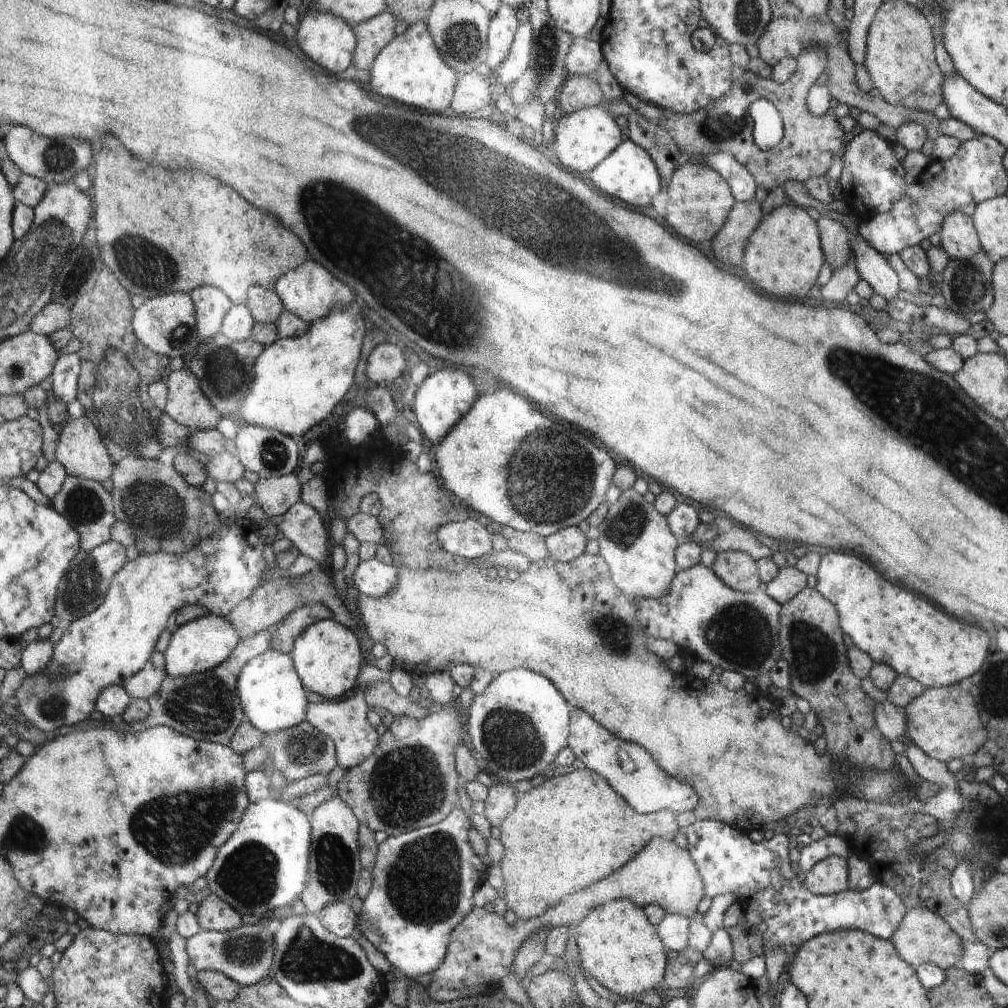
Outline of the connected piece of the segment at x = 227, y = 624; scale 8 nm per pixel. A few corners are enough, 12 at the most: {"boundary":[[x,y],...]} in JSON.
{"boundary":[[227,616],[179,627],[165,652],[169,674],[218,668],[241,645]]}

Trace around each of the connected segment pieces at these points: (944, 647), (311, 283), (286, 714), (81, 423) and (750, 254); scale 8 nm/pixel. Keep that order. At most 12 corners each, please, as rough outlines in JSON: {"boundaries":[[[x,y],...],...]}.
{"boundaries":[[[824,554],[815,589],[874,663],[926,689],[978,672],[982,628]],[[314,260],[276,282],[285,311],[320,320],[352,290]],[[270,647],[240,677],[246,718],[264,734],[298,726],[308,694]],[[86,415],[59,434],[69,475],[105,482],[120,462]],[[788,201],[761,218],[744,270],[802,298],[824,262],[817,221]]]}

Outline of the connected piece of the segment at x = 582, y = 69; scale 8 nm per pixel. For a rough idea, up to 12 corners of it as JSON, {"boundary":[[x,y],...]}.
{"boundary":[[573,38],[566,61],[571,75],[596,71],[598,41]]}

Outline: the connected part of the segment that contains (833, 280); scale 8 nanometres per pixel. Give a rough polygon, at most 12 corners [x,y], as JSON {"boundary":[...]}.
{"boundary":[[854,258],[821,287],[827,304],[843,304],[860,279]]}

